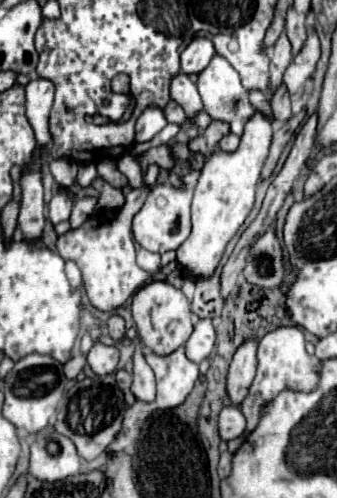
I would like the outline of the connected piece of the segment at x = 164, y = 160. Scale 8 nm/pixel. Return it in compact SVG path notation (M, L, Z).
M168 145L152 147L152 149L148 149L148 153L138 155L136 161L140 163L142 175L146 175L146 167L150 167L150 165L160 165L160 167L164 167L164 169L170 169L170 167L174 165L174 157L172 157Z

